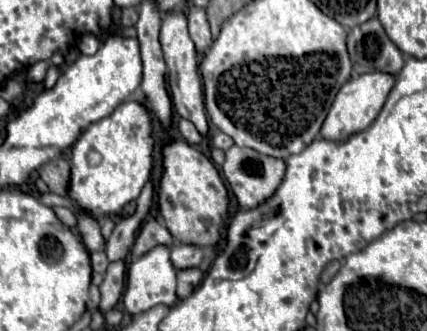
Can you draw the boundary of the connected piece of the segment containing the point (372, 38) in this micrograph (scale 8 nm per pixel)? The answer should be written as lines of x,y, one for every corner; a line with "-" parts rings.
376,17
348,31
348,53
358,75
382,71
396,77
404,65
400,49
388,39

